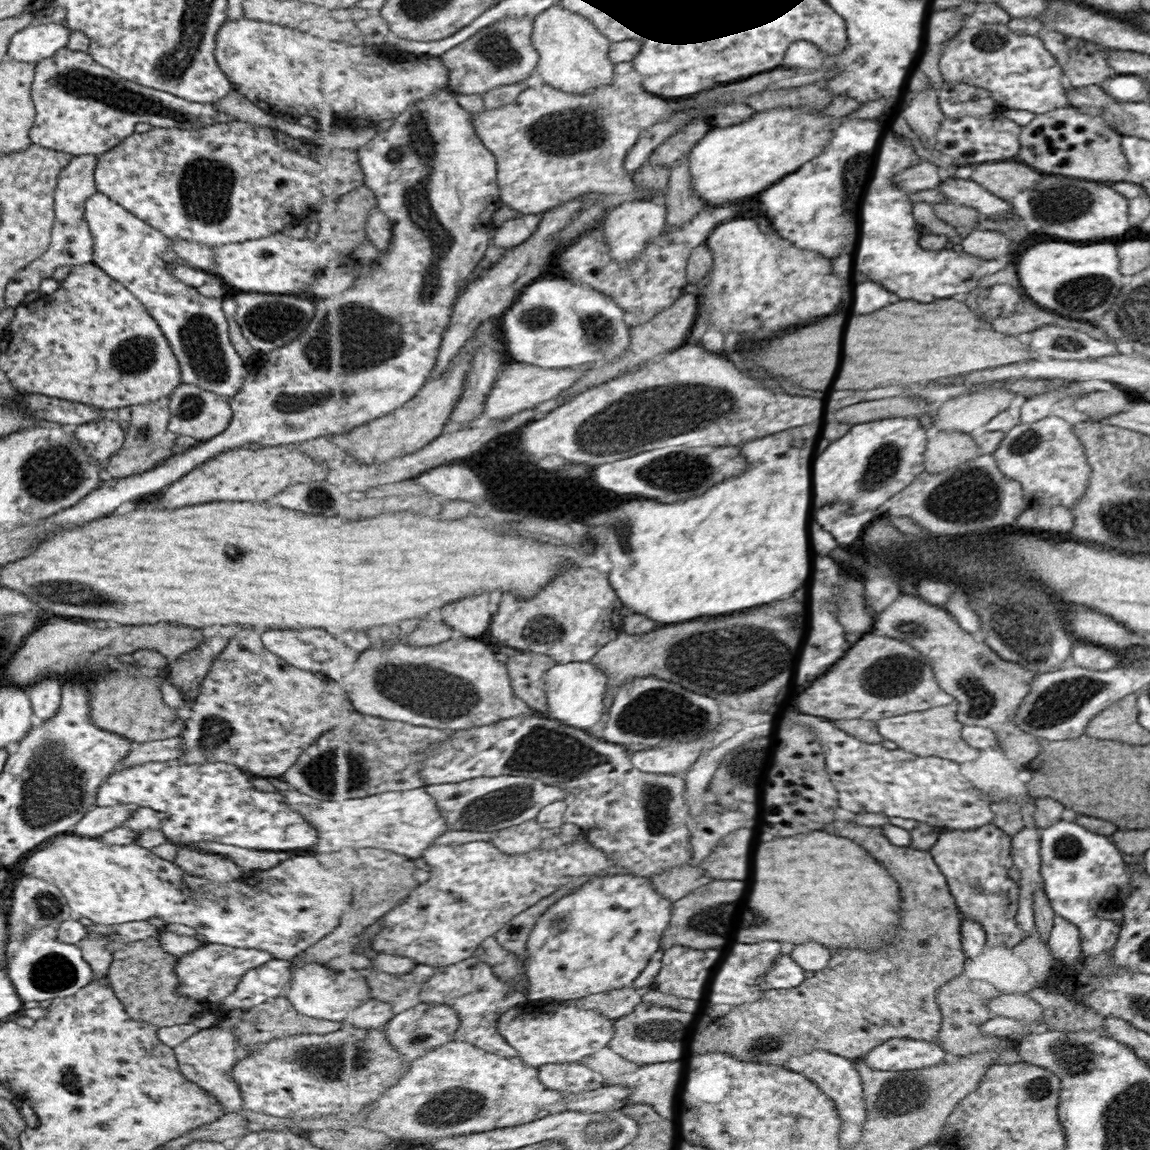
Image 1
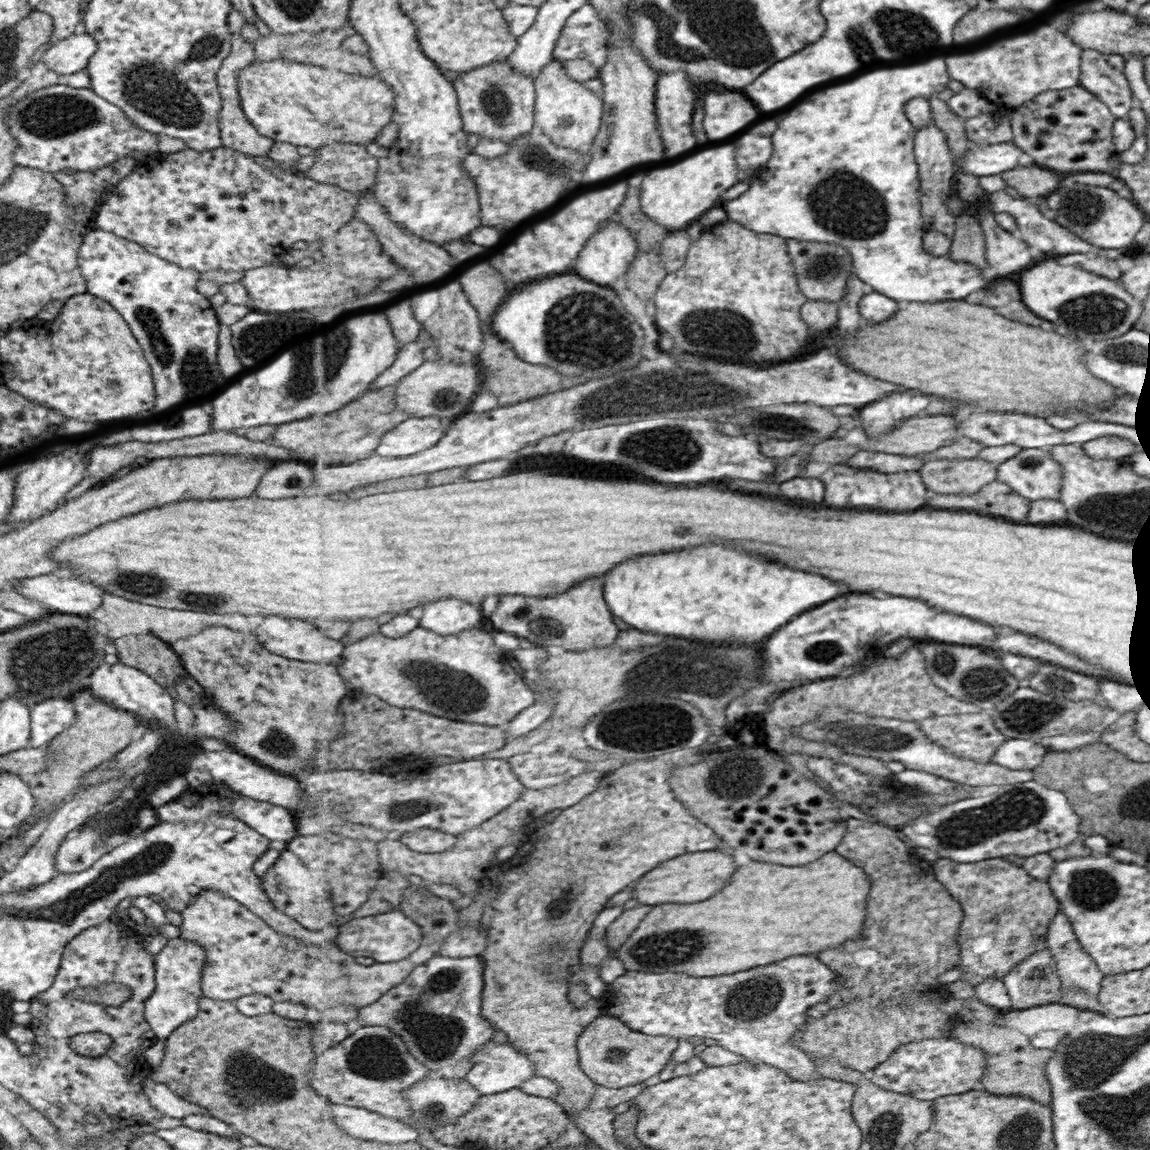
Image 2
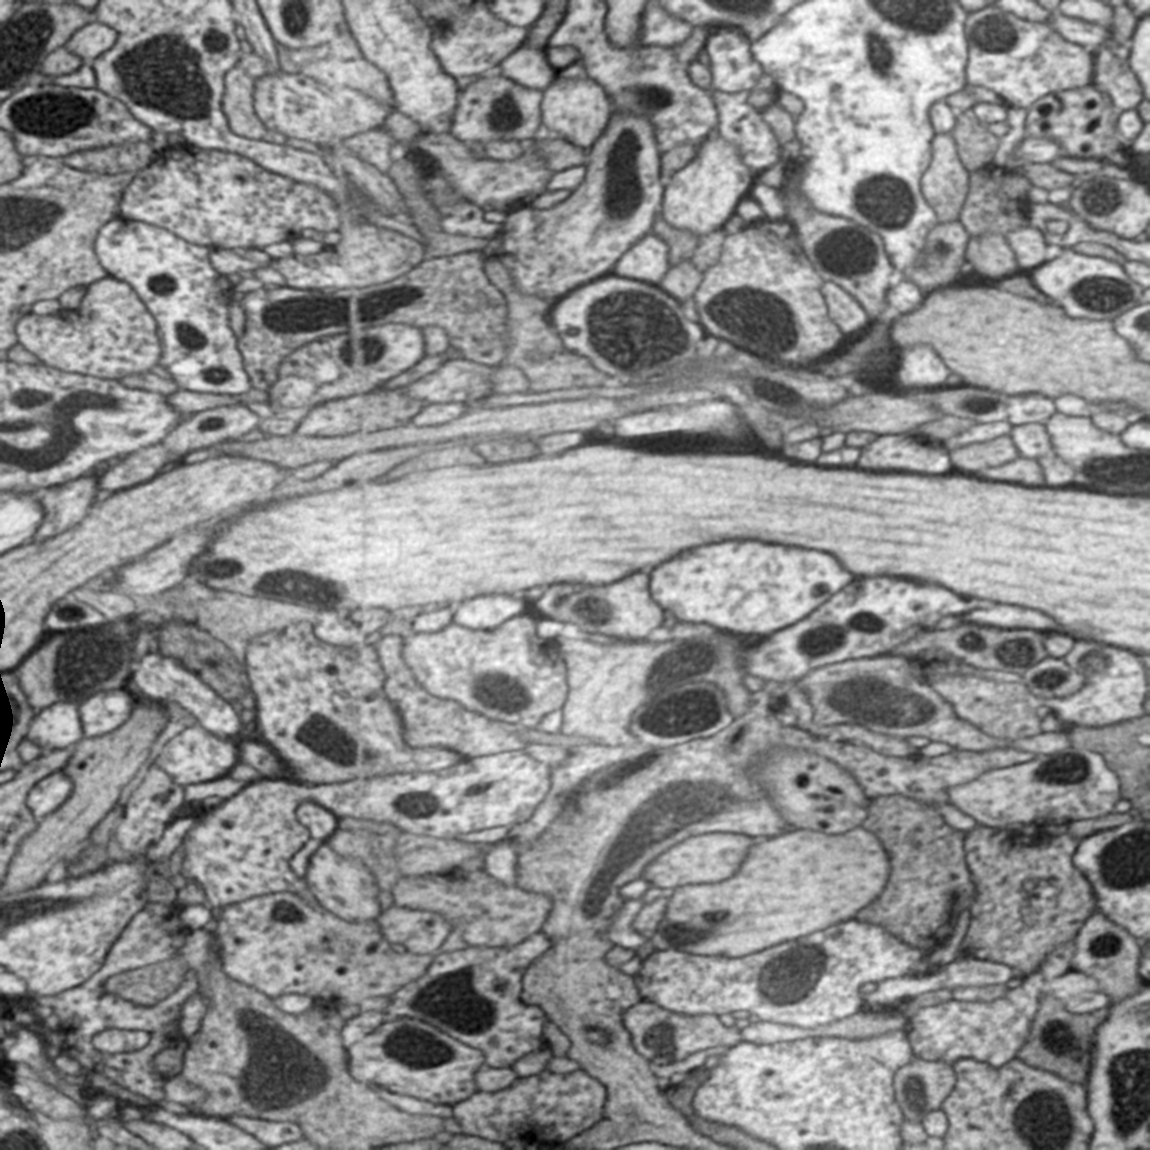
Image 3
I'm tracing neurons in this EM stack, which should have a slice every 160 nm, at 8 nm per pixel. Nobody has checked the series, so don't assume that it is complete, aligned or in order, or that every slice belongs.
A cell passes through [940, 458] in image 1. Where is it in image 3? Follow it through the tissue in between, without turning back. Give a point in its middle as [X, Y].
[994, 454]

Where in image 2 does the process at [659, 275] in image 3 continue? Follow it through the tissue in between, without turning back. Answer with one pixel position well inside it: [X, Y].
[607, 256]

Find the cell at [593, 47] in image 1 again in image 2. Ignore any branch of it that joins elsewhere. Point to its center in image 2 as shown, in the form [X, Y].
[567, 110]

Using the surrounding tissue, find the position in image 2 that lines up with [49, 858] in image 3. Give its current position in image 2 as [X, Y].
[5, 868]

